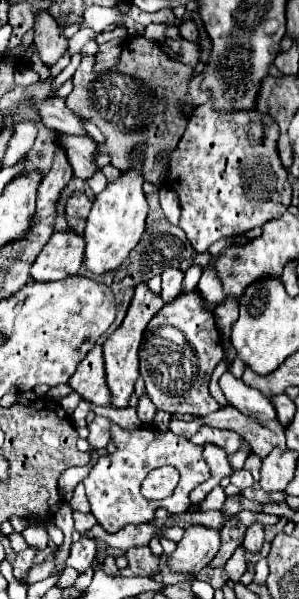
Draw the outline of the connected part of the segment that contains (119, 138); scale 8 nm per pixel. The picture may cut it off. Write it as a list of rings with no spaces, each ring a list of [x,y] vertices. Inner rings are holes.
[[[143,36],[129,38],[127,44],[123,44],[123,56],[113,70],[95,74],[93,64],[93,56],[81,58],[81,64],[73,76],[75,88],[67,96],[69,108],[81,112],[105,134],[107,142],[99,146],[99,152],[109,154],[115,168],[129,170],[129,158],[135,152],[141,152],[143,178],[157,188],[163,188],[167,180],[167,162],[157,160],[157,156],[175,150],[185,132],[187,122],[183,120],[179,106],[187,92],[193,68],[181,64],[175,58],[169,58],[157,42]]]

